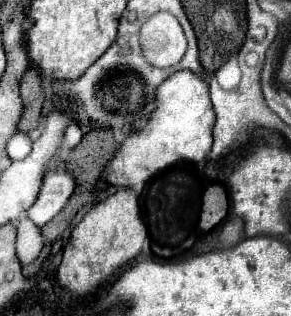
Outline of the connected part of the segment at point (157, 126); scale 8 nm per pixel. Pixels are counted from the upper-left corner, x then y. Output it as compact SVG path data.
M183 70L169 76L157 88L157 110L145 122L139 132L129 134L129 138L121 144L115 158L103 170L103 178L121 188L137 188L143 186L157 172L167 170L177 162L203 162L213 146L213 108L209 100L209 86L193 72Z

